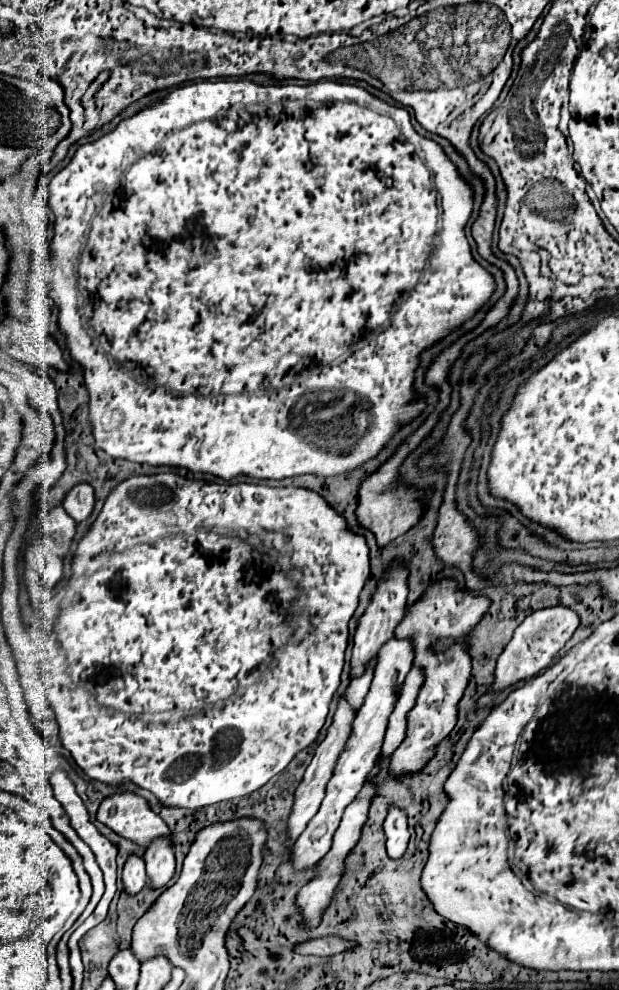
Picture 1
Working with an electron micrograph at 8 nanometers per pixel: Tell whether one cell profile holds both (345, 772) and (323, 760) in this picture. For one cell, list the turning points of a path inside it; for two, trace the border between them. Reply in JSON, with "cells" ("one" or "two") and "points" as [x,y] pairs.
{"cells":"two","points":[[321,804],[326,795],[326,786],[334,775],[336,764],[340,756],[345,752],[348,740],[353,732]]}

